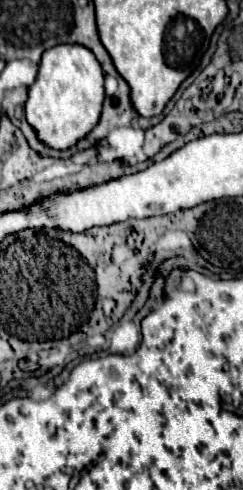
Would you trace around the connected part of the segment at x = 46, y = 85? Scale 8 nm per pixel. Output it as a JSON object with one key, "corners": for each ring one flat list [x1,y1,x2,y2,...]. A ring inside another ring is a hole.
{"corners":[[60,43,56,47,50,47,44,51,38,67,36,81,28,89,28,101,26,101,26,119,36,129,38,139,48,143,54,149,68,149,72,147,80,137,88,135,90,129,98,123,102,101,104,101,104,71,98,63,98,59,88,51,88,47,80,43]]}

